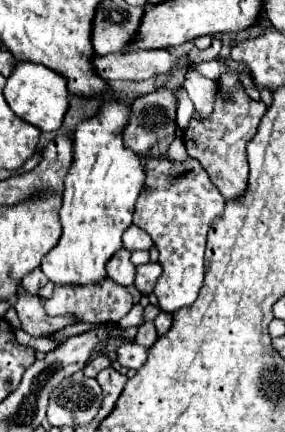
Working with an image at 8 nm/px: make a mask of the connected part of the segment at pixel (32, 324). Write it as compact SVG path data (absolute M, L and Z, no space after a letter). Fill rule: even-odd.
M18 291L16 311L18 311L18 319L22 323L22 329L26 333L30 333L32 337L48 337L54 331L58 331L66 325L72 325L72 321L68 317L48 317L42 307L42 301L38 297L24 295L22 291Z

